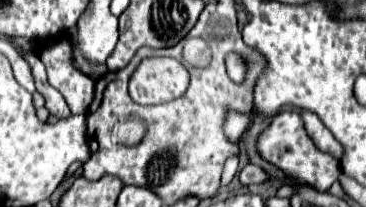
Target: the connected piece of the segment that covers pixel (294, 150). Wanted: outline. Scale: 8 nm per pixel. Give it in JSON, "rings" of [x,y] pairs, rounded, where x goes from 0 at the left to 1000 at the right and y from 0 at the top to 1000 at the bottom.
{"rings":[[[768,536],[746,565],[746,585],[702,662],[702,739],[713,768],[762,807],[790,865],[801,865],[801,884],[828,884],[866,923],[893,923],[921,874],[932,816],[910,749],[872,729],[855,671],[844,671],[817,536]]]}

